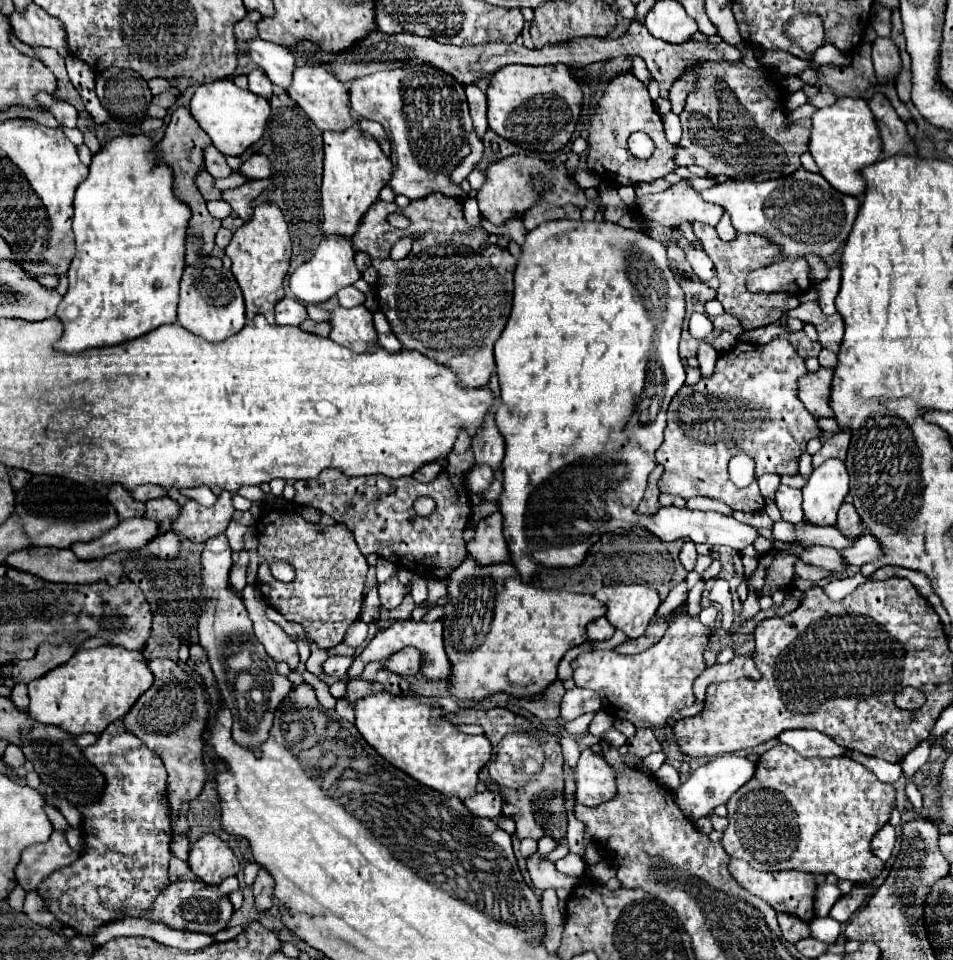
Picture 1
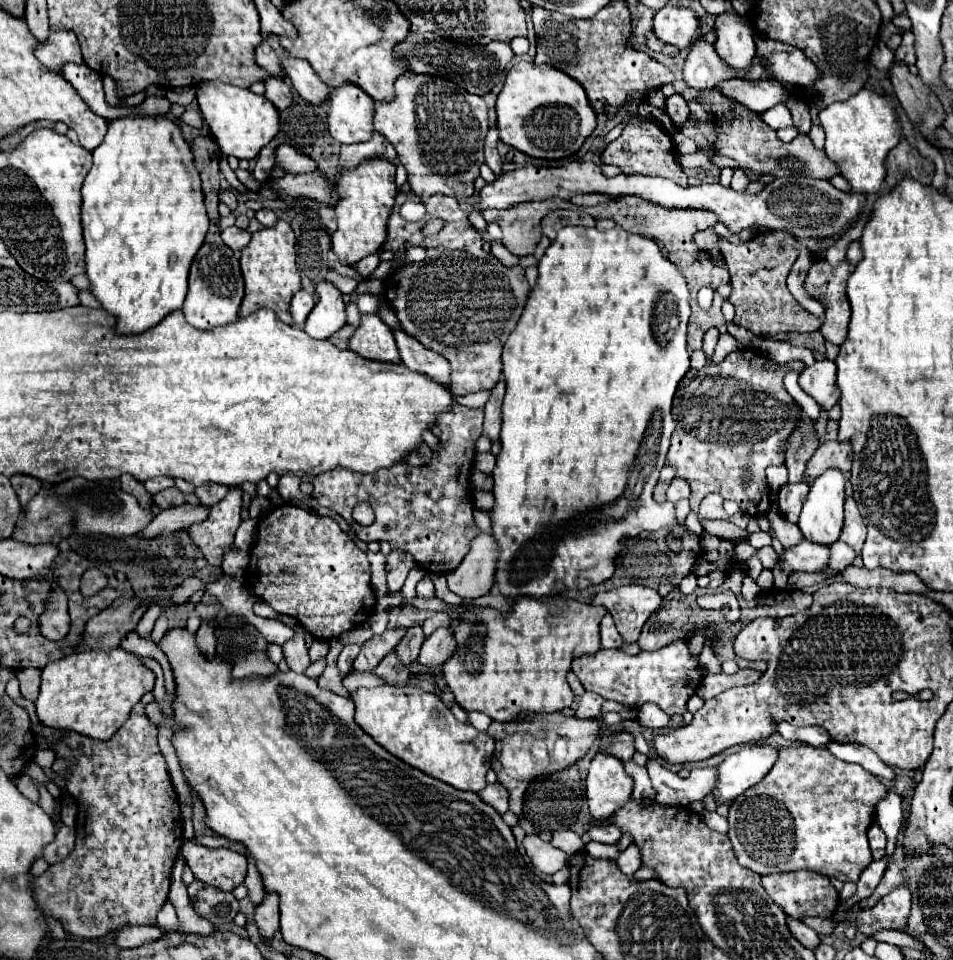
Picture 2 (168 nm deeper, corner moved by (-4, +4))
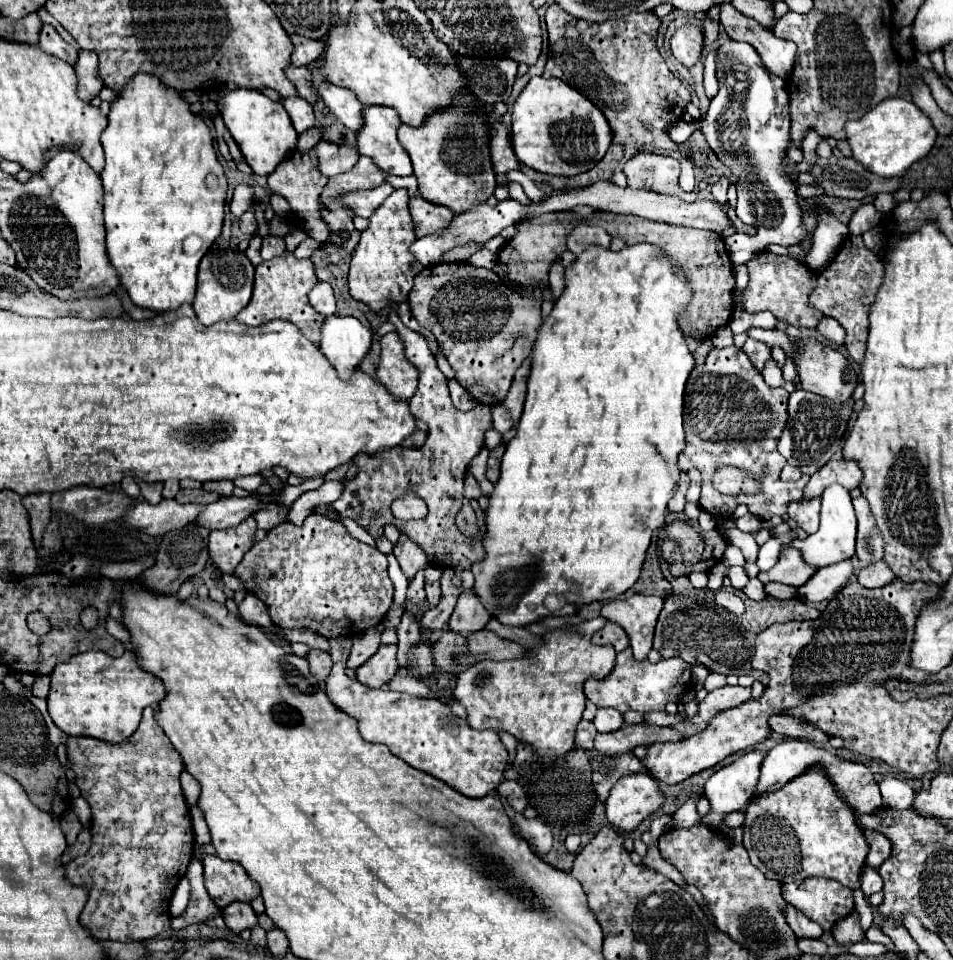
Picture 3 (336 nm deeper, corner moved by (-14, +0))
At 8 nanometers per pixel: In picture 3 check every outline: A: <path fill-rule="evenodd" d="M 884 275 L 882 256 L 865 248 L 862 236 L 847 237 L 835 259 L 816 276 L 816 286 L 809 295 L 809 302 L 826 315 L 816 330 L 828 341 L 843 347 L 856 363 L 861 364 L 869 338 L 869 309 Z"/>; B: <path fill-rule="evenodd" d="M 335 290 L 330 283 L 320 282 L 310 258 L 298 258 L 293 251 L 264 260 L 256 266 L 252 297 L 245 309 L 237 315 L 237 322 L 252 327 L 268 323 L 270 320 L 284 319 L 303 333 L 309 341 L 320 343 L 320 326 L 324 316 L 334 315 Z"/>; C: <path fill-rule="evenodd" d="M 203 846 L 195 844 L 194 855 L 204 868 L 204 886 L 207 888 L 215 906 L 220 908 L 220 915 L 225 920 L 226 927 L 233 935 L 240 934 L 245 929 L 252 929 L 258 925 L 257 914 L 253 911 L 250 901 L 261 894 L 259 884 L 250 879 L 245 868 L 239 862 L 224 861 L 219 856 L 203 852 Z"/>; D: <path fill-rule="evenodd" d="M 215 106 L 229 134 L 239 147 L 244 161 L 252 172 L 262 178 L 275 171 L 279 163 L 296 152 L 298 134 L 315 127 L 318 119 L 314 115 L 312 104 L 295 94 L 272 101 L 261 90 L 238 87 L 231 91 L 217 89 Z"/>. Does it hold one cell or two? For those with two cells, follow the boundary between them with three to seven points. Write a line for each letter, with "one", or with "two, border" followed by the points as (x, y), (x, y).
A: two, border (826, 316), (831, 316), (844, 330), (844, 345)
B: two, border (319, 281), (310, 289), (307, 297), (308, 303), (323, 316)
C: two, border (249, 903), (234, 900), (220, 908)
D: two, border (282, 101), (282, 107), (298, 133)

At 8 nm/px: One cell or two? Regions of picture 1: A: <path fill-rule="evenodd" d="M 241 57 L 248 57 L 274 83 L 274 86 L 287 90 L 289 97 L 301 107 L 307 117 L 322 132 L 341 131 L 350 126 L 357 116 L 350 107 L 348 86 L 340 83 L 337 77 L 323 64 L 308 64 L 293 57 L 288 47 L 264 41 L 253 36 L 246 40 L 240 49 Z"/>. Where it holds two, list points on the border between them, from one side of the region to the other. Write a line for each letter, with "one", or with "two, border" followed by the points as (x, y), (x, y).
A: two, border (301, 63), (293, 70), (291, 80), (285, 89)

